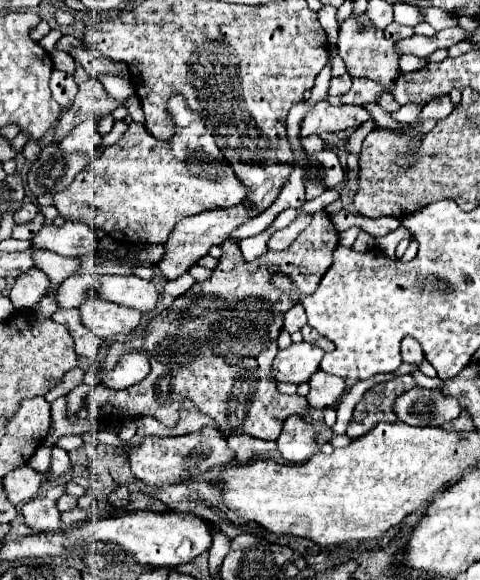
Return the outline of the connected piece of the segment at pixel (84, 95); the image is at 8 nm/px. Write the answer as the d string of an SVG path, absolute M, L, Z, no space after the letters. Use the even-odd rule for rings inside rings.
M89 79L78 86L78 93L72 103L71 108L58 120L54 140L65 138L68 130L75 128L80 122L83 122L91 112L104 116L112 114L114 108L118 108L124 102L110 102L108 94L102 88L102 82L90 81Z

